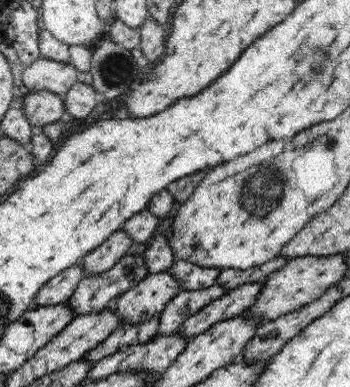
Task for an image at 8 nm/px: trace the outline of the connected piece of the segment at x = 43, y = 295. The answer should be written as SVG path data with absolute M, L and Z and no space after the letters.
M76 263L66 270L53 276L37 292L35 302L40 306L56 306L65 304L66 300L72 296L78 283L86 276L83 265Z

